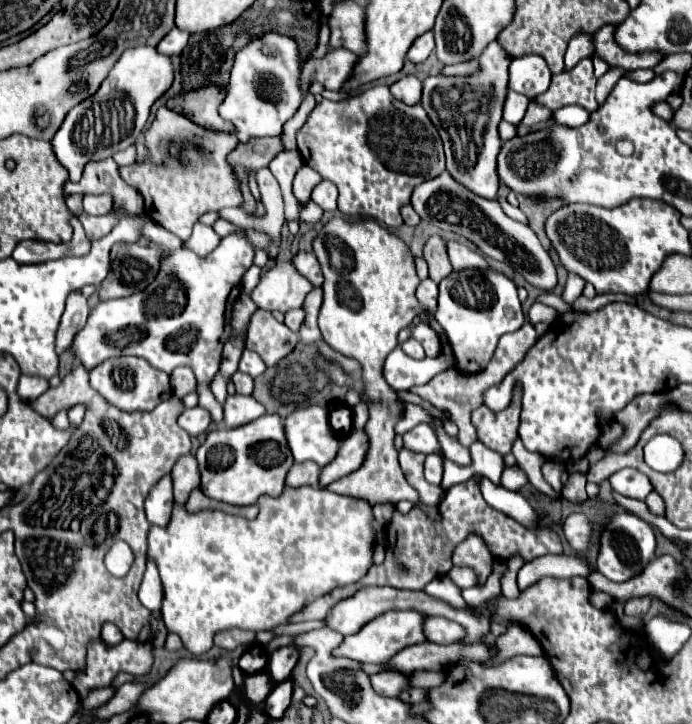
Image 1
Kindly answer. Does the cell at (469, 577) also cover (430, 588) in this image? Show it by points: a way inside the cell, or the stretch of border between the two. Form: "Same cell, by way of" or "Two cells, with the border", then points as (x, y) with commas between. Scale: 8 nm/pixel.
Two cells, with the border (447, 575), (452, 579), (452, 582), (454, 582), (454, 584), (456, 584), (456, 586), (458, 586), (463, 591)

